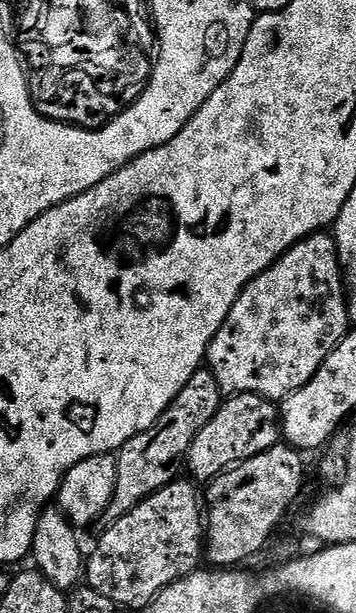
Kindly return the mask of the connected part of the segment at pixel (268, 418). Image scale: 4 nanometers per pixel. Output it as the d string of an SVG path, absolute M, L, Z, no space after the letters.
M230 394L222 401L213 419L199 432L199 436L191 440L187 470L194 474L192 477L198 483L208 484L226 470L278 445L280 424L281 411L274 399L258 394Z

